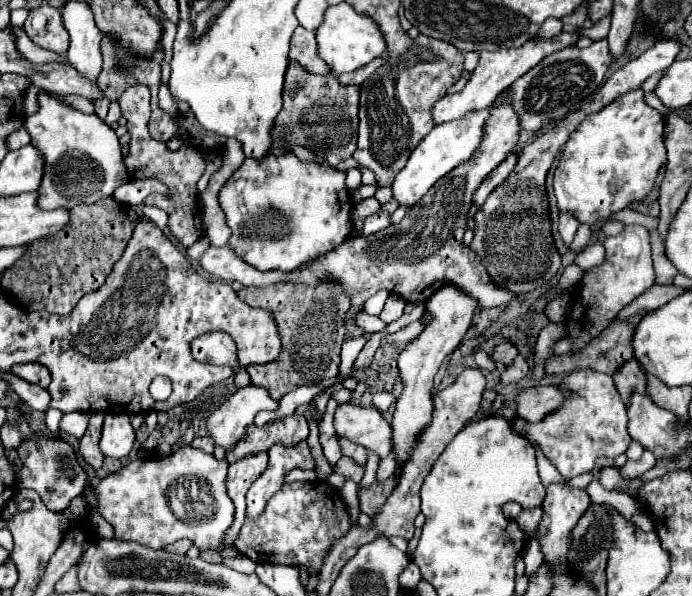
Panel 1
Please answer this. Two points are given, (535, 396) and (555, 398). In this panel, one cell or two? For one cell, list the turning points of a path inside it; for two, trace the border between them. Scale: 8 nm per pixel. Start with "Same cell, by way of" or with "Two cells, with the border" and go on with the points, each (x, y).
Same cell, by way of (546, 396)

